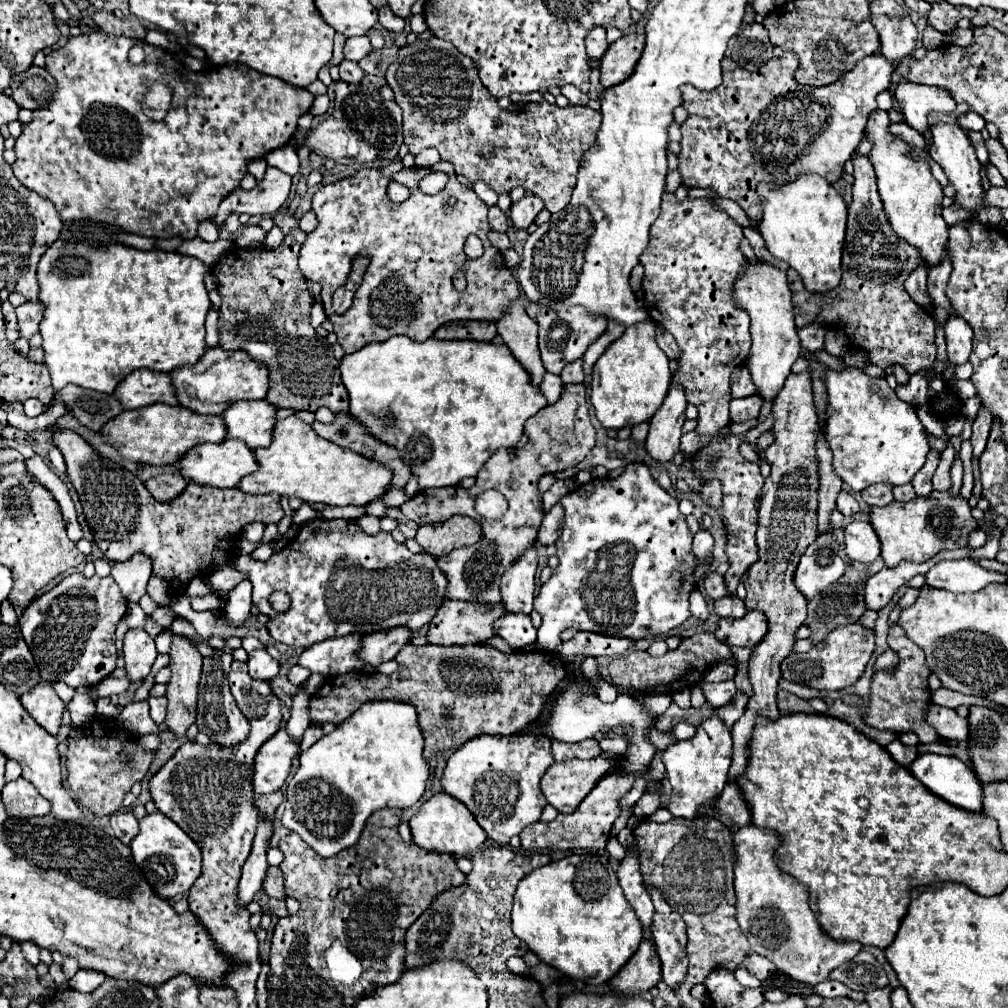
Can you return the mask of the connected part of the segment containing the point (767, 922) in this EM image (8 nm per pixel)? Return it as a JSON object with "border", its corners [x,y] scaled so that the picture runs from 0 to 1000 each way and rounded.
{"border":[[[748,817],[738,819],[728,827],[728,841],[732,849],[728,859],[730,913],[748,944],[766,952],[774,964],[788,972],[808,978],[821,972],[823,964],[839,952],[845,952],[855,938],[851,935],[829,935],[815,925],[802,899],[802,881],[772,861],[772,839],[774,829],[770,829],[770,825]]]}

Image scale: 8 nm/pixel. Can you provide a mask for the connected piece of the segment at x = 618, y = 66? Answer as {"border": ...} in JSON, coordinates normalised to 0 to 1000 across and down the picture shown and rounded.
{"border":[[[627,32],[619,34],[609,44],[603,46],[601,54],[595,60],[595,71],[597,71],[595,81],[599,87],[615,83],[629,71],[629,65],[639,50],[639,40],[641,40],[639,34]]]}

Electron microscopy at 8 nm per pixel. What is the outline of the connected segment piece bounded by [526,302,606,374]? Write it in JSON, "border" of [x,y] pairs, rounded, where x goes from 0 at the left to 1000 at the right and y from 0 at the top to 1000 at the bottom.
{"border":[[[522,302],[522,310],[526,315],[530,315],[536,323],[536,349],[540,365],[548,371],[556,371],[558,365],[573,355],[579,353],[581,345],[591,339],[599,327],[601,317],[599,313],[587,313],[587,310],[579,306],[536,306],[536,302]]]}

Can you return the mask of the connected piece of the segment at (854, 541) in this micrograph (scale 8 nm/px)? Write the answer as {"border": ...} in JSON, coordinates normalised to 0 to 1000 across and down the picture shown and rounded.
{"border":[[[847,516],[837,524],[839,550],[849,558],[867,558],[873,552],[873,536],[863,518]]]}

